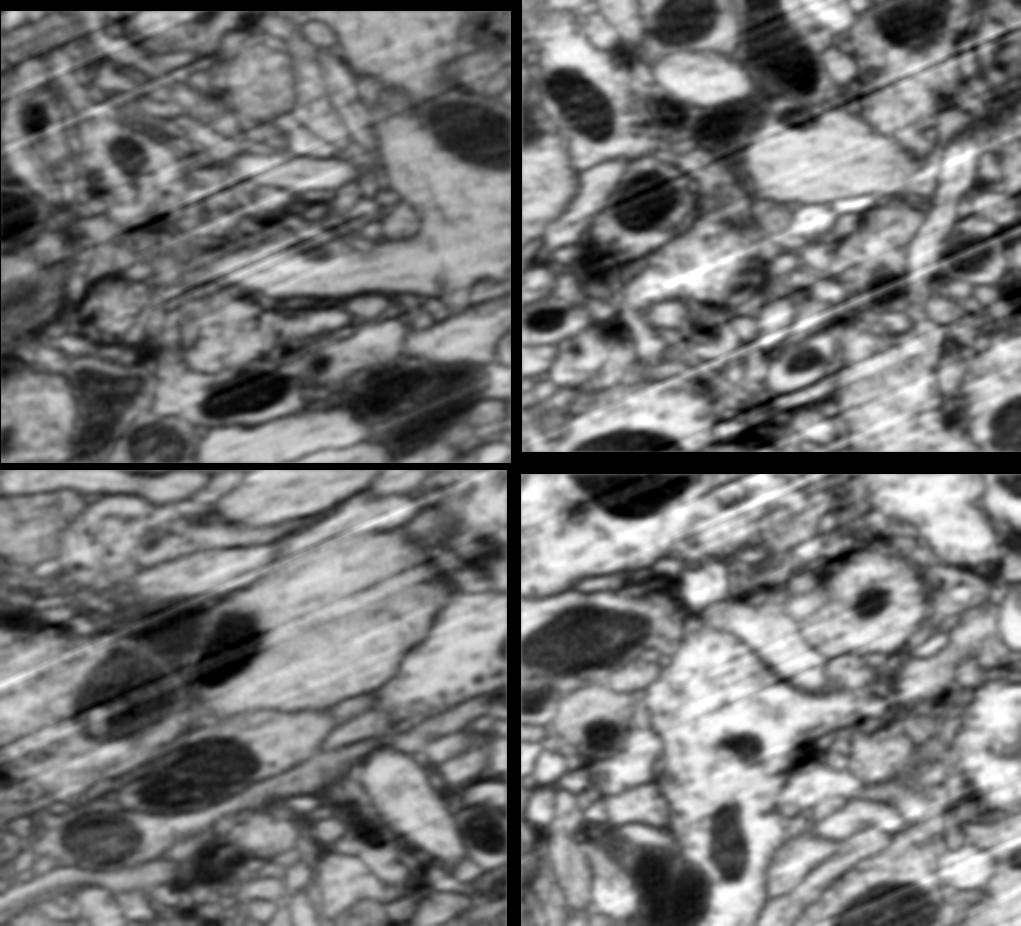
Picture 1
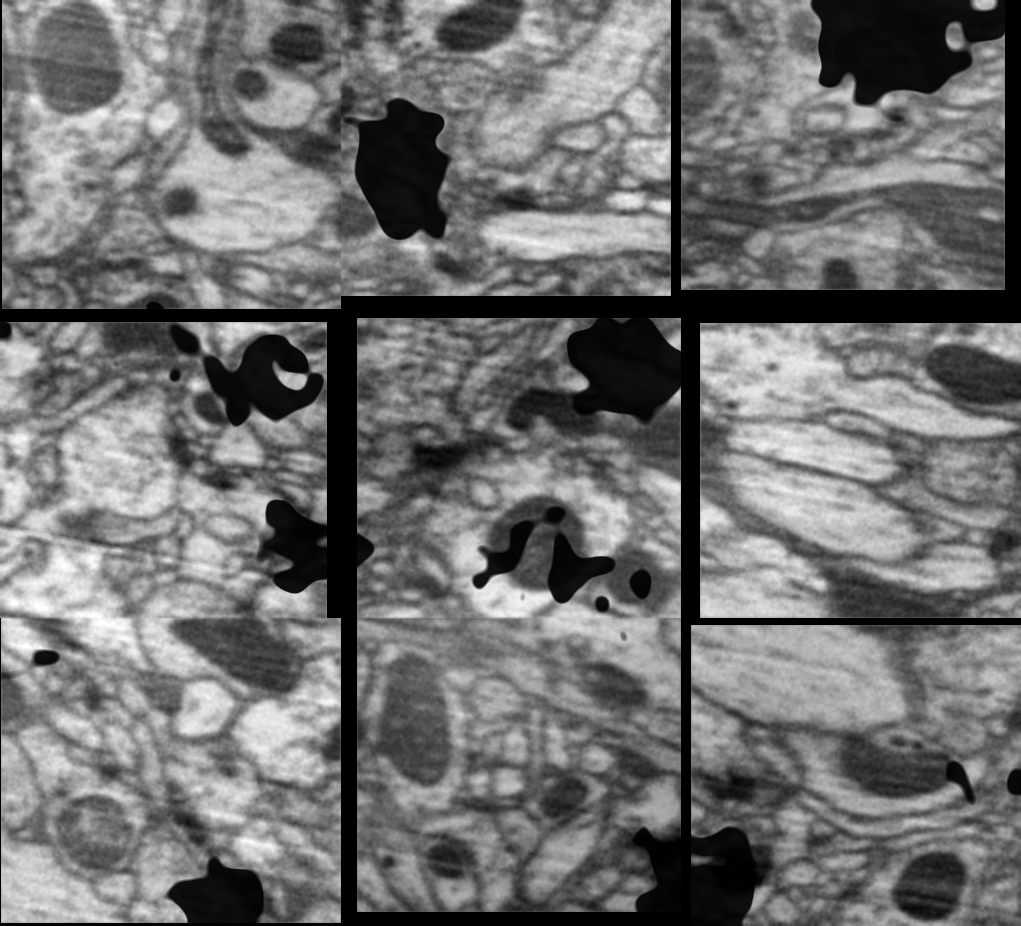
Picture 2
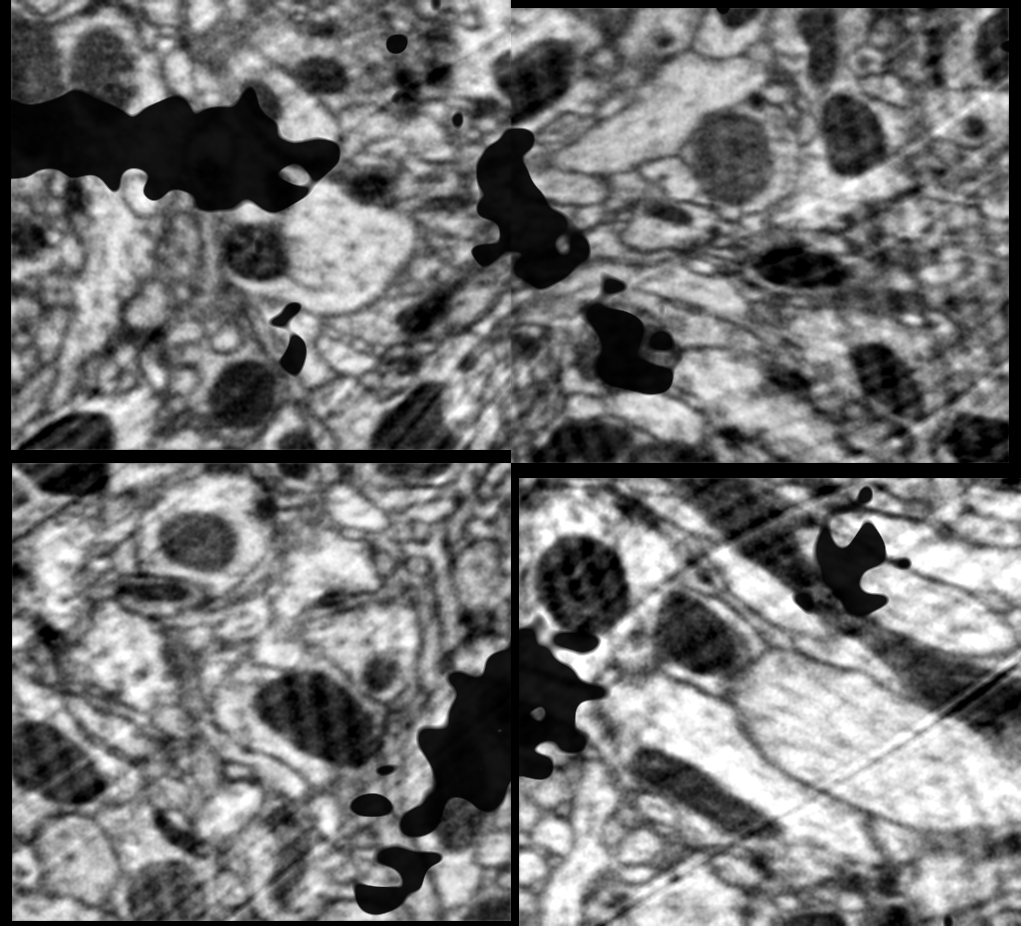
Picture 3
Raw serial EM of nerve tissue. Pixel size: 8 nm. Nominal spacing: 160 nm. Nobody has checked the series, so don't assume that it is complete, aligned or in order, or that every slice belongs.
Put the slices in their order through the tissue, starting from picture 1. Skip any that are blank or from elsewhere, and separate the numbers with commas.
1, 2, 3

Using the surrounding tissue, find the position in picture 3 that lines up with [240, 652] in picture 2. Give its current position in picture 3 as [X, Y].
[308, 718]

